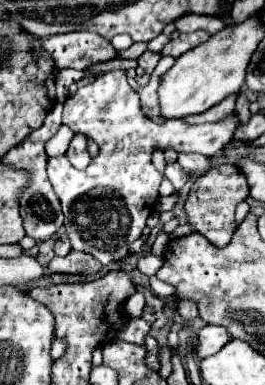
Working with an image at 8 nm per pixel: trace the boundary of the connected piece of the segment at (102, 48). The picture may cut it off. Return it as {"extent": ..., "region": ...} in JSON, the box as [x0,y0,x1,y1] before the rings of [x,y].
{"extent":[43,31,117,69],"region":[[[89,31],[45,37],[43,49],[53,57],[59,69],[61,67],[85,69],[89,65],[109,61],[117,53],[107,39]]]}

